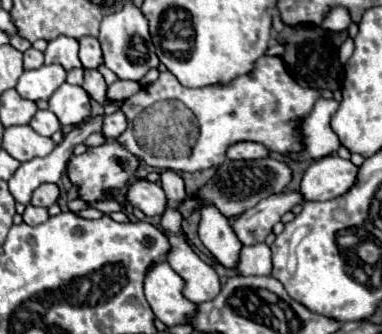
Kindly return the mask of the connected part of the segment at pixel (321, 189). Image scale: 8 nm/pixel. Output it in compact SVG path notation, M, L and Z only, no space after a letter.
M325 156L315 160L301 180L305 200L331 200L345 194L357 182L359 168L341 156Z

